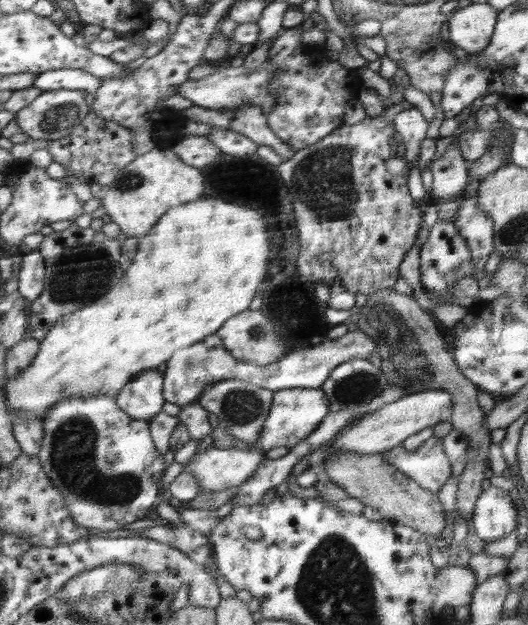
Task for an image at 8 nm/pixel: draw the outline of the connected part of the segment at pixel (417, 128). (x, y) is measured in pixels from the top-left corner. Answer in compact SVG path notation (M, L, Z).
M410 108L398 113L393 121L398 138L403 143L403 150L400 153L406 158L411 170L420 155L420 145L423 139L426 138L429 122L424 119L418 108Z

